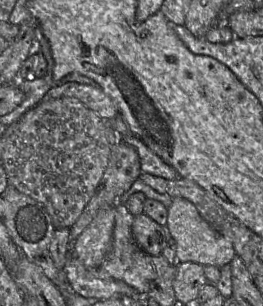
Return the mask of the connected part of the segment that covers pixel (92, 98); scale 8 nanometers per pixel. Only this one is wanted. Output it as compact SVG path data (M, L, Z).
M66 82L52 87L41 101L63 97L78 99L104 120L110 120L118 114L118 108L114 101L98 85Z

